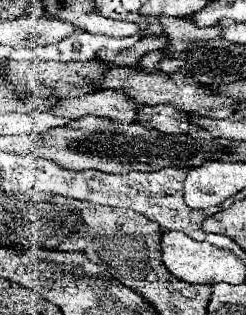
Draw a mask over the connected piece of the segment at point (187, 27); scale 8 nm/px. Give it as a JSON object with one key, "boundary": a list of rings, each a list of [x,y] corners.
{"boundary":[[[160,17],[162,29],[170,39],[170,51],[184,51],[194,41],[210,41],[222,37],[222,27],[198,27],[190,17]]]}

